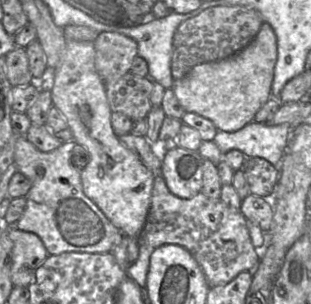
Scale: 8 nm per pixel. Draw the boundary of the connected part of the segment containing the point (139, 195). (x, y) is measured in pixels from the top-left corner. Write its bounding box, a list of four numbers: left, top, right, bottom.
[48,40,155,239]

